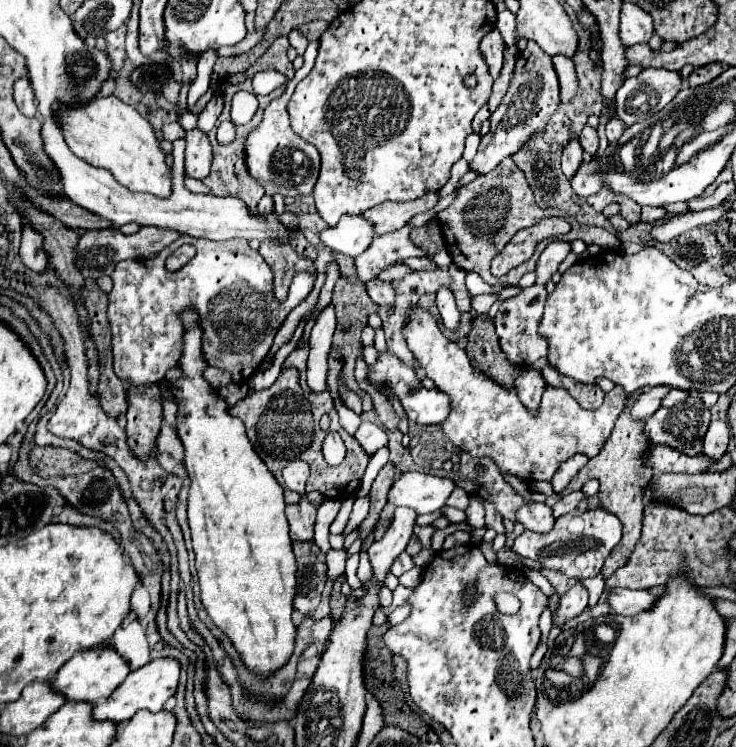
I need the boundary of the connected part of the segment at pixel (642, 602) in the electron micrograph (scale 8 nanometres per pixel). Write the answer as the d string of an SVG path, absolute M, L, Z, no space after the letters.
M613 589L609 595L609 603L613 613L633 617L645 609L651 609L655 605L657 597L649 591L631 591L631 589Z

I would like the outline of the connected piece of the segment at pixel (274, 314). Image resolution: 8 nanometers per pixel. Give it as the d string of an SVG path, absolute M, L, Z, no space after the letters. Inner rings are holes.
M181 235L173 241L167 249L159 255L149 257L145 261L119 261L115 271L111 273L113 291L109 293L109 327L113 335L113 369L117 377L129 385L153 385L165 379L165 373L175 367L183 353L183 323L179 315L185 309L195 309L199 313L199 327L203 329L203 343L201 351L205 363L211 367L225 369L229 373L239 373L243 379L249 379L269 353L277 329L283 325L285 317L297 307L301 301L309 297L313 291L317 271L299 271L293 277L293 289L285 303L277 301L273 295L273 273L259 251L251 249L245 239L229 239L229 241L209 241L209 239L195 239L189 235ZM183 243L189 243L197 249L197 255L179 271L171 273L165 269L165 259Z

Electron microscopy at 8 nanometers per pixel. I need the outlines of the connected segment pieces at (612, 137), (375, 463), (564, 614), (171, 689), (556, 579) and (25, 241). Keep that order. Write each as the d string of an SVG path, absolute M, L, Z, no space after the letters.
M619 117L611 119L611 121L607 123L607 127L605 127L605 131L607 131L607 141L609 141L609 143L615 143L615 141L621 137L623 129L625 129L625 125L621 123Z
M386 447L380 448L375 452L373 457L369 460L365 474L362 479L358 490L355 493L356 497L365 497L368 495L371 489L371 485L375 478L377 477L379 471L385 466L389 461L389 450Z
M575 583L565 595L559 597L559 605L553 611L553 625L563 627L567 621L575 619L587 607L587 589L581 583Z
M153 659L147 665L143 665L137 671L131 671L129 677L103 701L99 701L93 707L93 719L95 721L111 721L111 723L123 723L129 721L137 711L147 709L151 713L161 711L163 703L175 695L179 681L179 663L175 659Z
M543 568L541 573L553 583L553 587L557 589L557 595L561 595L561 593L565 593L571 585L573 585L573 579L569 579L569 577L565 577L563 573L559 573L559 571Z
M31 227L23 229L19 257L31 271L45 273L47 257L45 257L45 251L43 251L43 237L37 231L33 231Z

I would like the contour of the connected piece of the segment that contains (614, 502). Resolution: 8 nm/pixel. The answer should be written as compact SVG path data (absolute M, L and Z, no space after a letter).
M633 393L627 401L627 407L623 409L623 413L619 415L615 429L611 433L611 437L607 439L605 447L601 449L601 453L593 459L587 461L587 465L577 473L577 477L571 479L571 483L561 491L563 495L581 489L581 485L589 479L597 479L599 481L599 507L605 509L607 513L613 513L615 517L619 517L619 521L623 523L623 539L619 541L619 545L613 549L613 553L605 559L603 565L603 577L607 579L609 575L613 575L619 567L623 567L631 553L633 547L641 535L641 523L643 523L643 487L649 483L649 479L653 477L653 473L649 473L649 467L643 467L643 453L647 453L649 441L643 435L643 423L645 421L633 421L629 415L629 405L633 405L637 393Z

